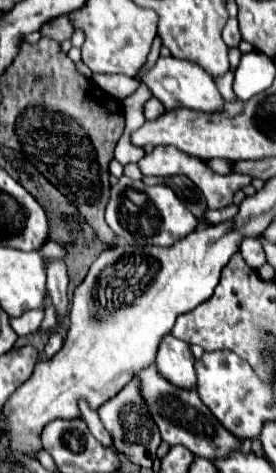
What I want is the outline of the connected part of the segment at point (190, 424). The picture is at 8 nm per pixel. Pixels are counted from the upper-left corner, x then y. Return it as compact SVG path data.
M148 365L144 369L140 369L136 373L138 383L140 383L140 395L154 419L154 423L160 429L162 441L172 445L182 445L188 451L192 451L196 457L226 457L228 451L236 449L240 445L240 441L236 441L236 437L232 437L232 433L226 433L226 429L220 425L220 421L216 421L216 417L212 417L212 413L208 411L208 407L200 401L196 389L180 389L174 387L170 381L166 381L160 371L156 369L156 365Z

